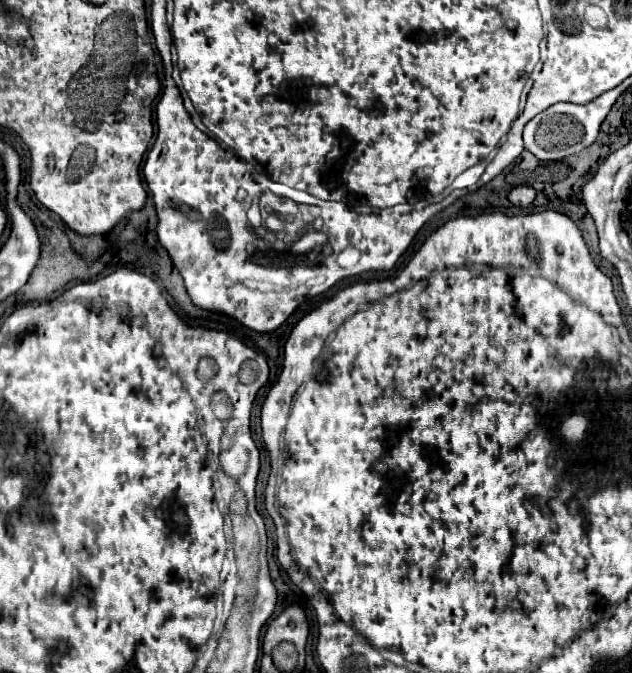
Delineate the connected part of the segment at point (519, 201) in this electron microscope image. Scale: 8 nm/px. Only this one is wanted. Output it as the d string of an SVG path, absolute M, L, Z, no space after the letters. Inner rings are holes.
M519 185L515 189L511 189L509 193L509 201L515 205L515 207L529 207L535 199L535 189L529 187L529 185Z

